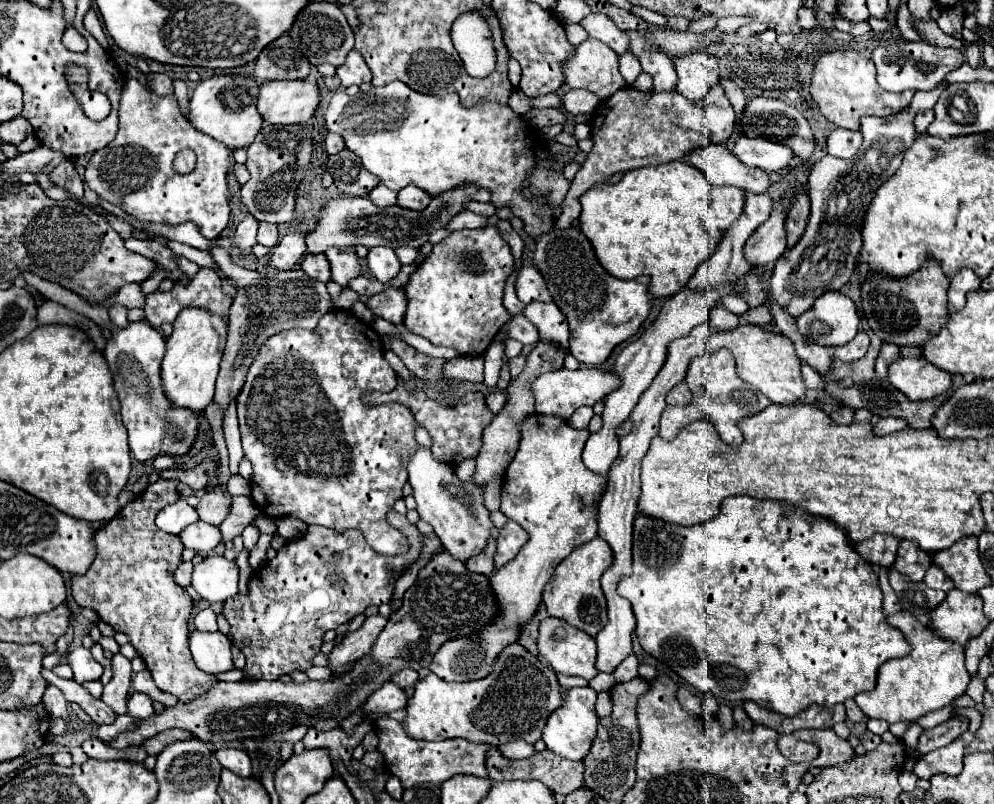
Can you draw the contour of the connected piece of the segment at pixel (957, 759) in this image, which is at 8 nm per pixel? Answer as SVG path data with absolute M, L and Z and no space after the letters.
M964 732L958 740L950 742L948 746L928 752L922 760L916 762L914 774L924 780L930 780L930 776L934 776L934 774L950 774L950 776L960 774L964 750L972 742L972 738L974 738L972 732Z

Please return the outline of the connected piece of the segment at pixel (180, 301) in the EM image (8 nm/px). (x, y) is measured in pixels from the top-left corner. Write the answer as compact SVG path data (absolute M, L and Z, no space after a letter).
M200 268L198 274L194 274L188 284L174 284L172 290L168 292L162 292L162 290L156 290L152 294L146 296L146 320L158 328L162 326L164 322L174 322L176 316L184 310L184 308L208 308L212 310L214 314L228 314L228 308L232 304L232 298L222 290L222 280L220 276L216 274L216 270L212 268Z

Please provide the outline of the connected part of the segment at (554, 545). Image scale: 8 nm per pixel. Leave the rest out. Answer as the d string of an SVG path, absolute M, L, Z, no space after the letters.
M532 414L524 420L520 448L506 470L500 510L510 520L522 524L530 534L530 540L512 562L490 576L492 592L496 592L496 600L500 600L500 620L488 624L484 632L476 632L476 636L446 640L432 658L428 668L442 680L468 682L488 676L496 656L508 644L518 642L522 626L534 618L542 602L542 590L552 578L554 568L576 546L598 536L598 504L592 504L592 500L600 502L606 490L606 480L600 480L596 472L588 472L582 462L582 450L588 436L588 430L570 428L568 422L556 416Z

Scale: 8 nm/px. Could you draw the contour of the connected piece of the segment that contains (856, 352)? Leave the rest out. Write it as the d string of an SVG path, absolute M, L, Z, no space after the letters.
M858 332L848 344L842 344L840 348L834 348L834 356L842 362L854 362L860 360L870 344L870 336L866 332Z

